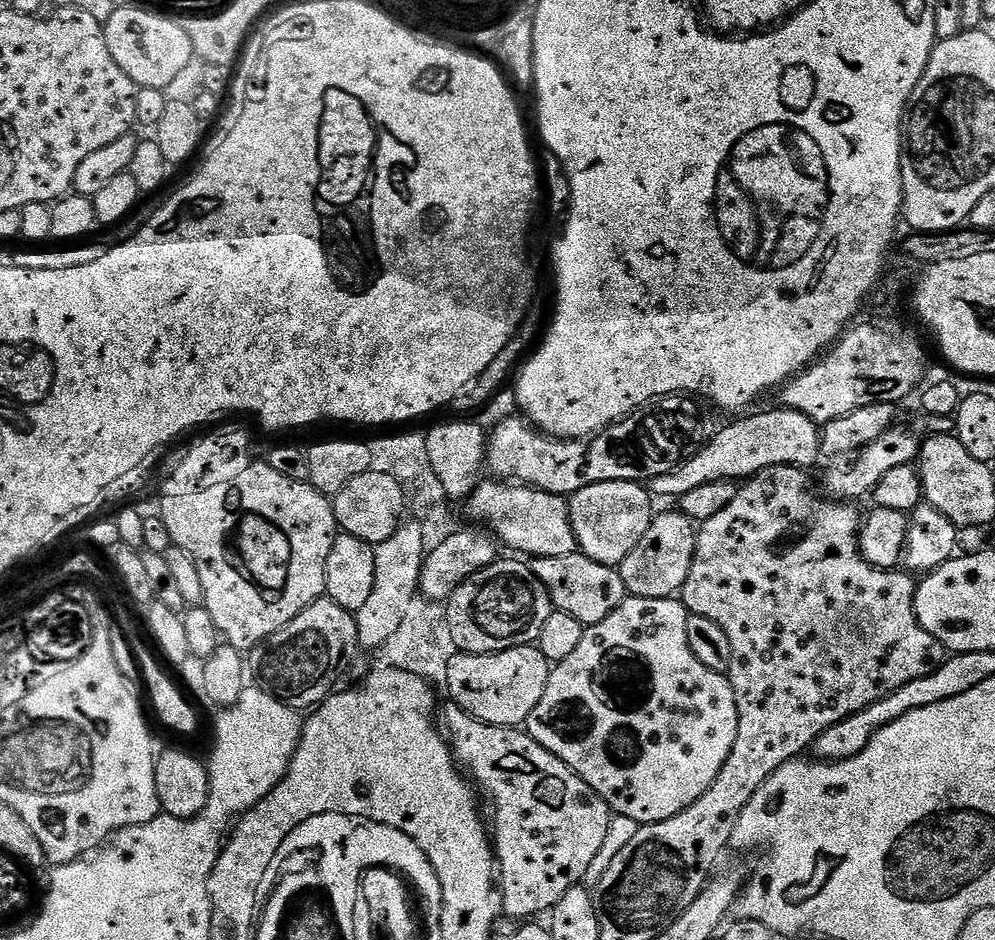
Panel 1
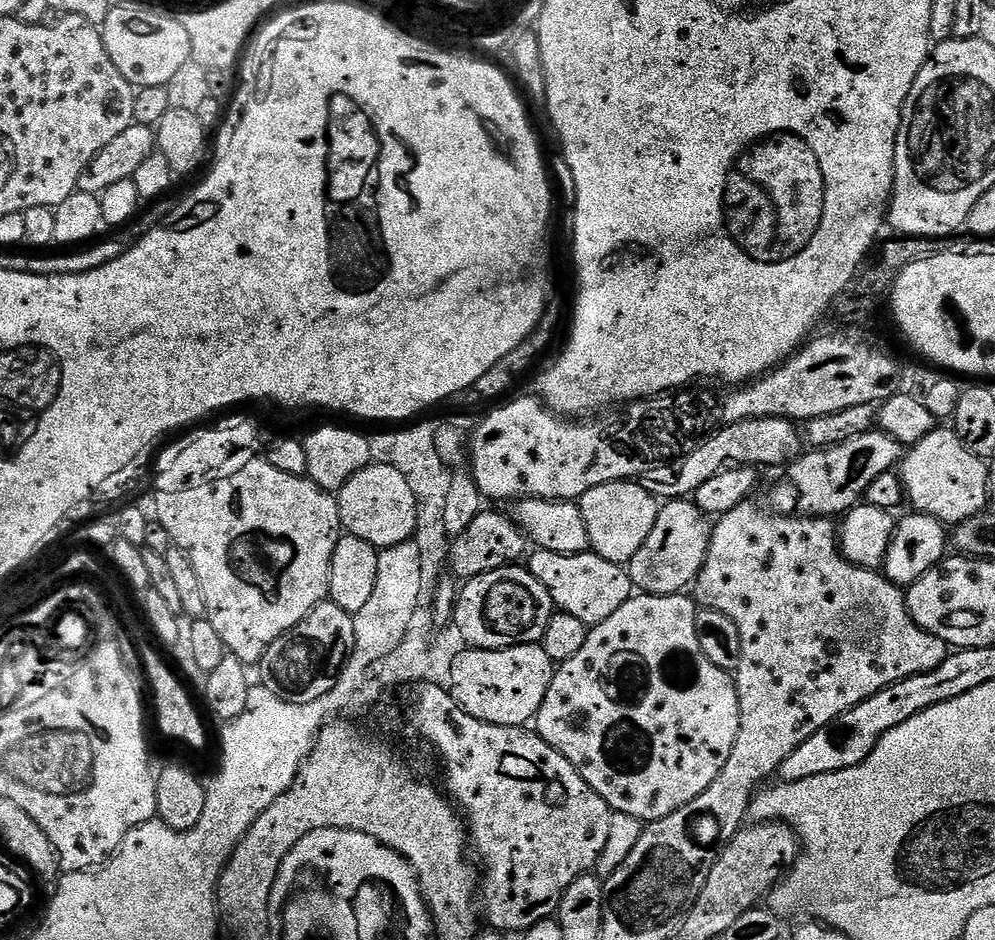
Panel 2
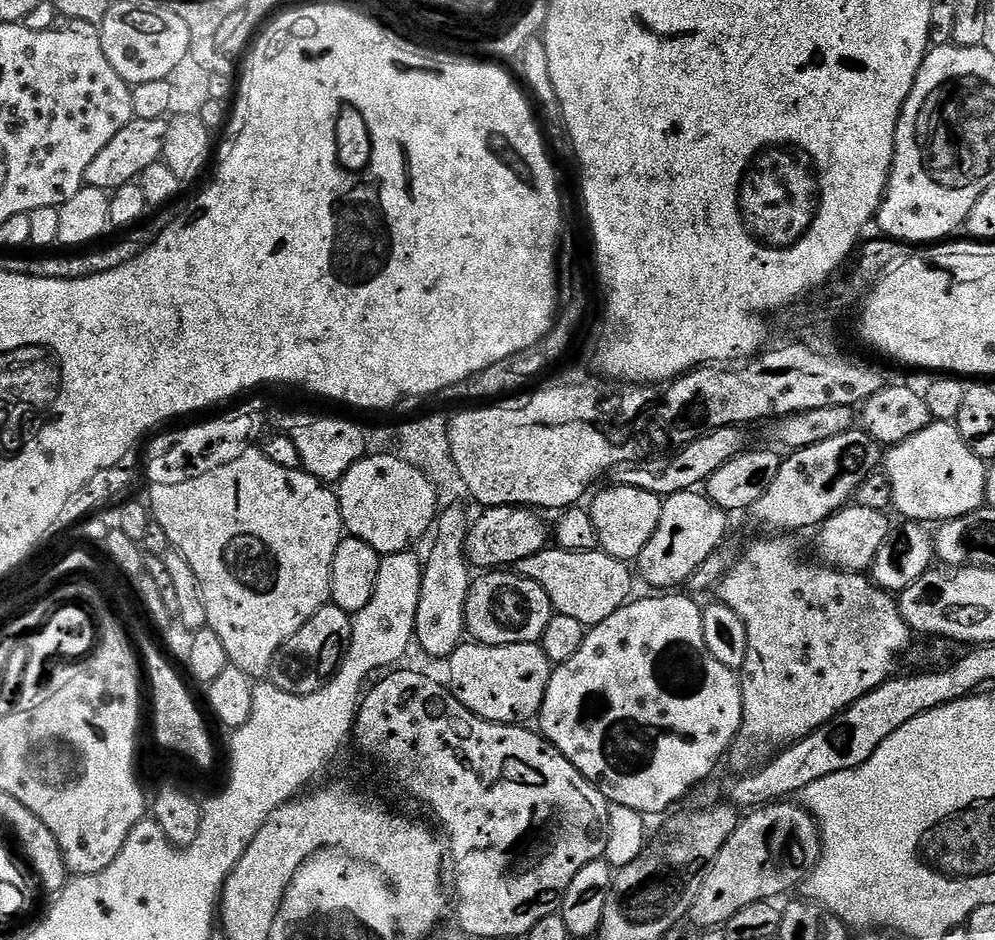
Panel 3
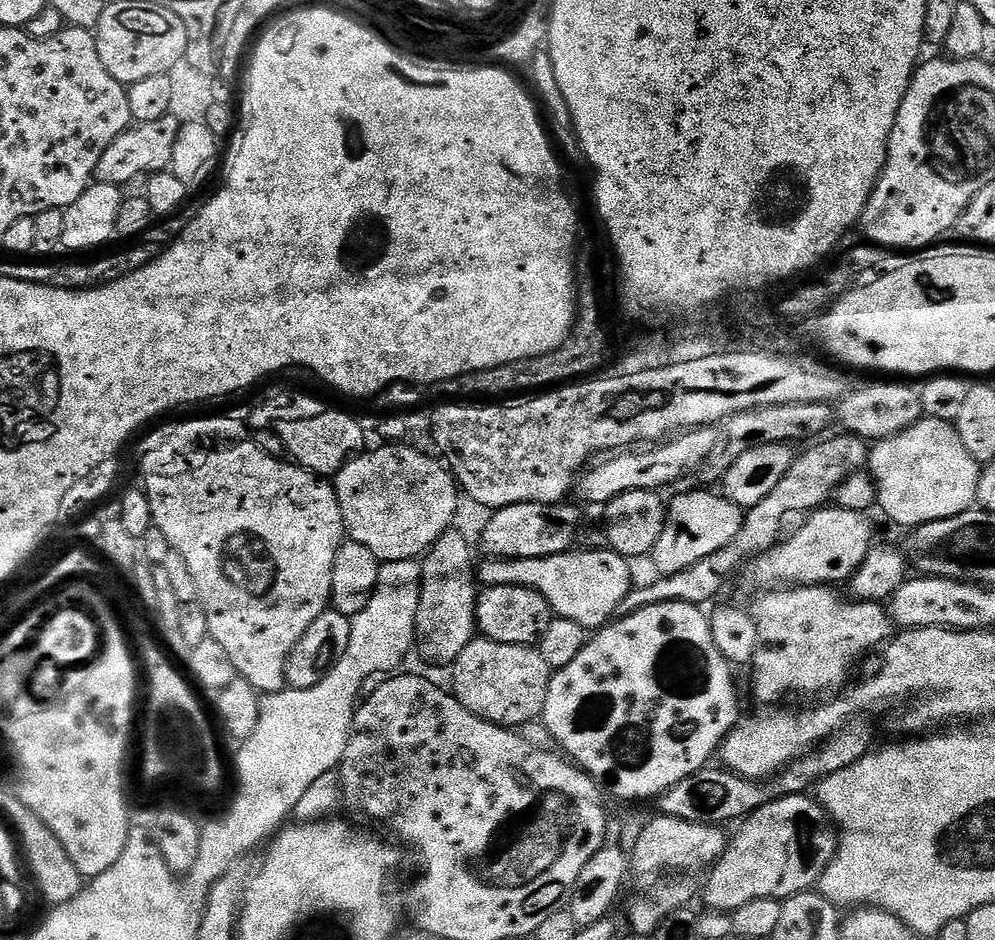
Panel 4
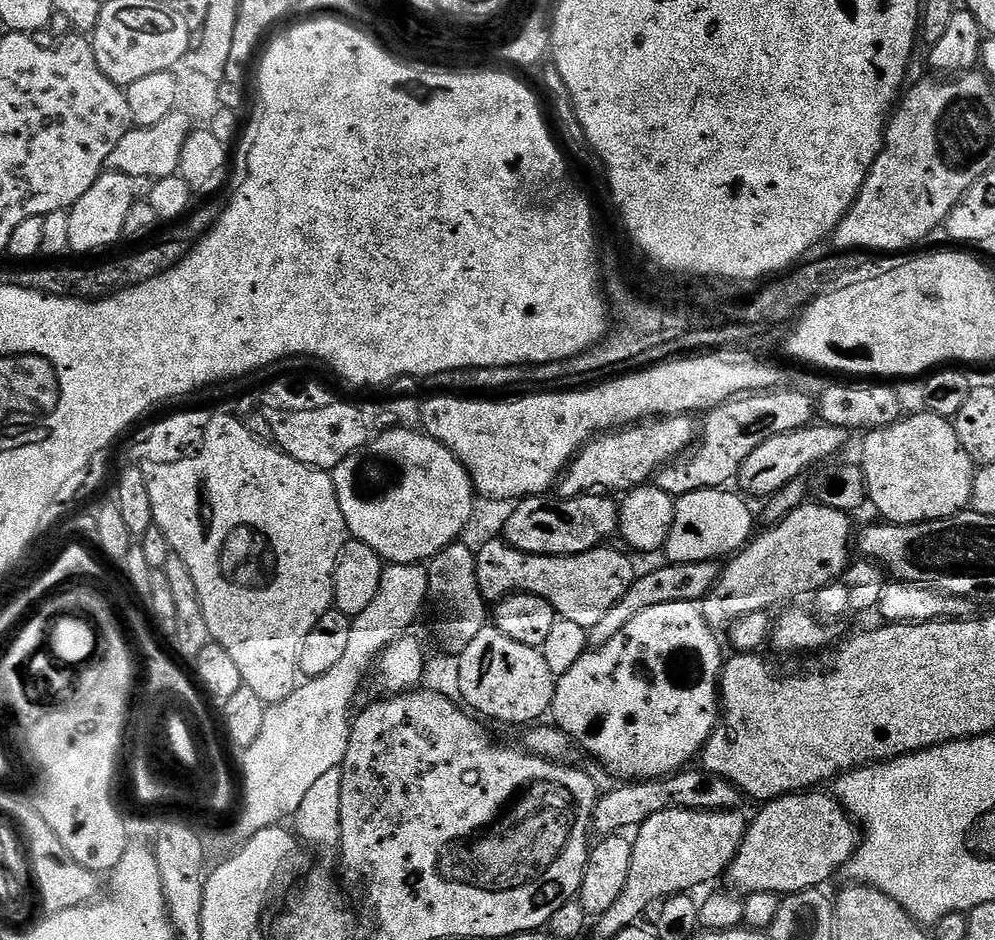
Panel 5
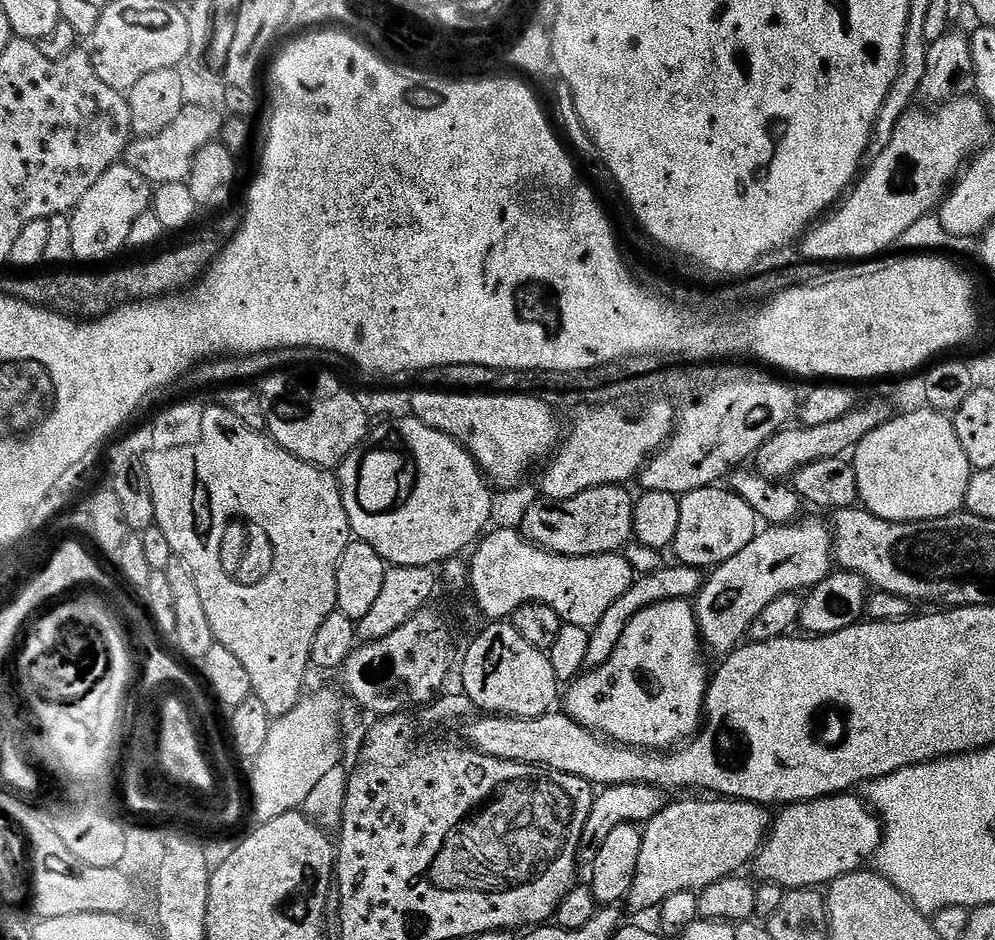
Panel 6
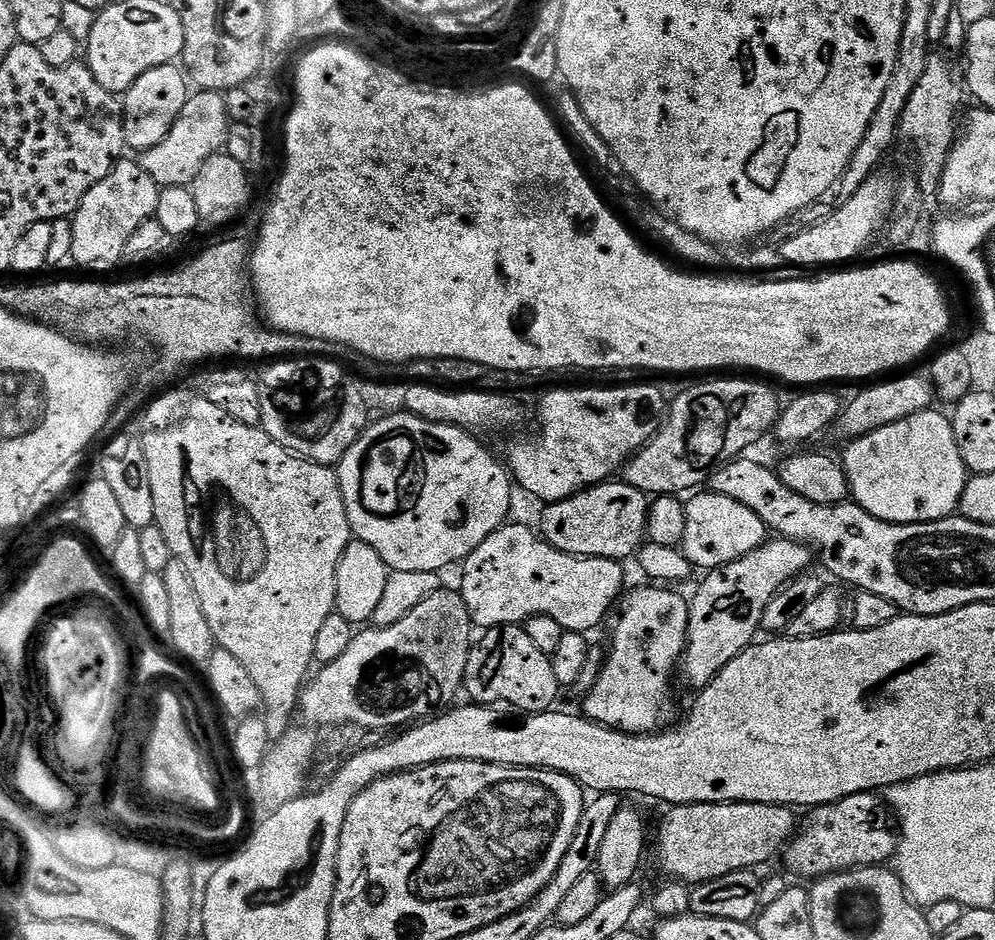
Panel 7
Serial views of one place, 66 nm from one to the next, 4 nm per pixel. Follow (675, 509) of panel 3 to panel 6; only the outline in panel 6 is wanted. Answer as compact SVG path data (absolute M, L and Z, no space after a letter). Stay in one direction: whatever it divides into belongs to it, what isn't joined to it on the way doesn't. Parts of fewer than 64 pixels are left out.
M713 486L694 490L680 497L678 534L674 538L672 548L679 563L701 570L711 570L749 546L757 533L756 512L750 510L750 506L746 506L746 502L742 502L742 498L735 496L727 487Z

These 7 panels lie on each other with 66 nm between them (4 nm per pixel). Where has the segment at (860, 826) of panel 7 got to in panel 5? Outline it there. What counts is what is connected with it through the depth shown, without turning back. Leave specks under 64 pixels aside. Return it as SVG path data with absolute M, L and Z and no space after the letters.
M805 790L799 794L789 794L787 796L779 796L777 800L769 800L763 805L764 808L756 817L751 817L748 825L748 832L744 835L742 846L738 850L738 854L734 858L734 862L729 866L726 873L726 880L729 880L731 887L737 893L747 894L749 892L774 892L777 894L791 894L793 892L805 892L811 888L820 888L824 883L835 874L836 871L847 869L849 862L852 861L852 855L856 849L860 847L862 839L861 833L858 831L858 825L855 820L849 816L848 811L840 805L835 795L824 793L824 790Z

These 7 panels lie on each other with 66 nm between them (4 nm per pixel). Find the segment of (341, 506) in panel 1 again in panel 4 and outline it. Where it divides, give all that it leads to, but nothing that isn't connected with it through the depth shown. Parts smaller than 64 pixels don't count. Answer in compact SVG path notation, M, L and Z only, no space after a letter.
M383 444L381 448L361 451L336 473L334 487L338 506L342 506L342 518L347 539L366 546L381 562L392 560L416 560L442 538L447 528L453 527L462 495L456 477L435 455L427 456L411 444Z

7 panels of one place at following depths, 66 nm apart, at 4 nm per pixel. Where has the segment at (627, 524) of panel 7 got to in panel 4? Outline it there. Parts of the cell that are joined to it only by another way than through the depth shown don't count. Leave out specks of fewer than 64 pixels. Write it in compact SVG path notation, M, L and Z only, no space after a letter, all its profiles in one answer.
M522 502L514 506L497 508L481 536L480 544L487 555L501 560L518 558L546 558L569 551L581 535L580 512L572 502L535 504Z

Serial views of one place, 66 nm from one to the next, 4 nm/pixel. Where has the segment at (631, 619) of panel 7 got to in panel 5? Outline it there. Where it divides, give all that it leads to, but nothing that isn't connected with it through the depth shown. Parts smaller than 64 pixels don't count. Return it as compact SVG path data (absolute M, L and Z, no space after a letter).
M666 602L666 606L650 606L650 610L642 610L606 646L589 650L584 653L566 674L559 676L556 682L556 693L552 699L550 716L555 727L560 728L572 740L573 745L585 748L606 771L612 776L617 776L620 782L637 782L639 780L659 780L671 776L681 770L687 769L692 760L704 751L704 744L712 737L713 730L722 716L720 706L720 674L724 667L725 657L720 656L720 644L716 641L717 633L708 625L704 617L704 610L700 604L690 602Z

